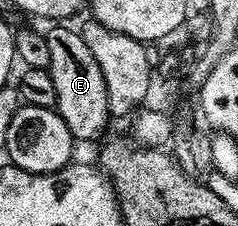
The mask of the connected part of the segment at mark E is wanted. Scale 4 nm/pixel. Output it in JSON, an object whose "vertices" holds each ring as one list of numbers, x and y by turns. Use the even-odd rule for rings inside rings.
{"vertices":[[53,26,50,27,53,29,45,32,47,47,51,53,48,69,51,82,55,82,55,111,61,115,63,122,67,122,67,130,71,130,74,141,100,141,106,135,105,127,111,121,107,82,103,82,103,70,99,70,99,62,95,62,91,50,87,50,87,42,83,42,80,31,73,29,72,32,65,27,69,26]]}

